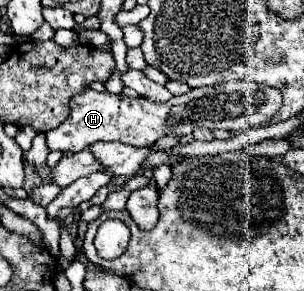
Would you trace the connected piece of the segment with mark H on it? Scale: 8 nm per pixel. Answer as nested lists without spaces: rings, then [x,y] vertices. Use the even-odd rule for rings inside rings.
[[[253,80],[225,82],[209,88],[191,88],[183,96],[175,96],[163,104],[147,100],[143,96],[129,98],[125,94],[109,94],[83,90],[71,98],[71,112],[65,122],[47,134],[49,150],[79,152],[93,142],[125,142],[129,146],[151,146],[165,134],[183,136],[193,128],[205,126],[209,130],[223,128],[229,132],[245,132],[265,126],[283,106],[283,94],[279,88],[259,84]]]

